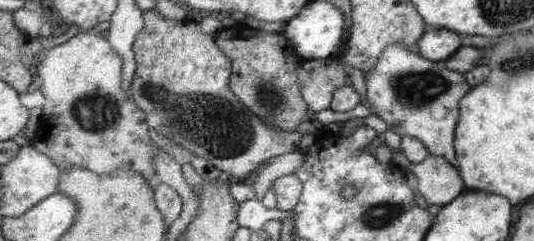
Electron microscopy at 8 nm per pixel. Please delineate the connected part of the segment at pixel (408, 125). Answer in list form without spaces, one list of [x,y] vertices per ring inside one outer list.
[[[396,44],[393,49],[382,53],[374,70],[364,73],[364,81],[368,99],[366,108],[384,120],[388,130],[401,137],[411,136],[428,148],[430,156],[444,157],[456,166],[460,103],[473,89],[463,74],[446,69],[444,60],[425,60],[417,51]]]

